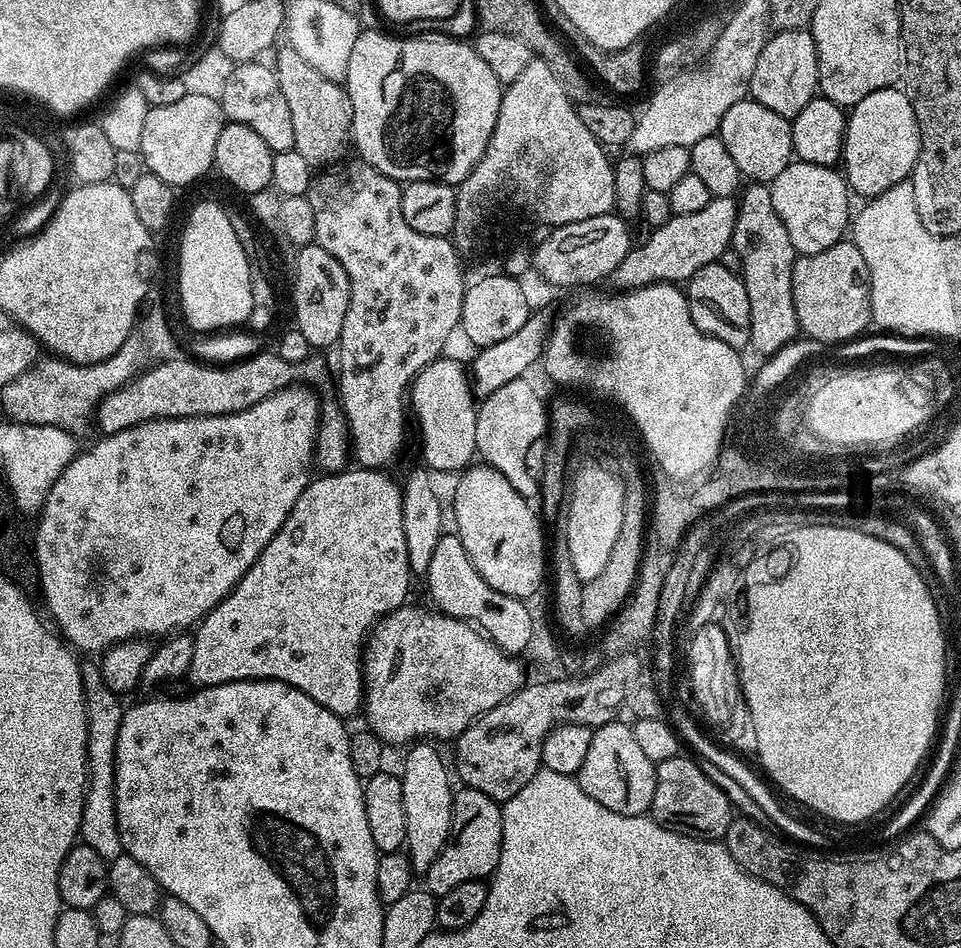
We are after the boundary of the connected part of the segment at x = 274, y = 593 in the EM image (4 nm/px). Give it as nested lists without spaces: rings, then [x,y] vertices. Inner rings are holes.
[[[349,467],[343,472],[320,474],[309,479],[306,490],[294,502],[294,510],[286,518],[286,522],[274,534],[274,538],[258,554],[258,558],[250,566],[250,570],[236,583],[232,593],[221,602],[210,614],[200,621],[195,629],[192,641],[194,642],[194,658],[190,661],[190,670],[187,679],[193,680],[193,685],[201,688],[218,686],[226,682],[238,682],[239,680],[277,680],[286,682],[302,694],[310,694],[314,702],[326,706],[335,716],[349,718],[361,711],[364,702],[364,645],[369,632],[376,622],[383,618],[387,612],[393,612],[396,608],[405,607],[408,596],[408,587],[414,580],[414,574],[410,570],[410,562],[406,558],[406,530],[402,530],[402,500],[404,493],[401,485],[396,484],[388,477],[387,471],[378,468]]]

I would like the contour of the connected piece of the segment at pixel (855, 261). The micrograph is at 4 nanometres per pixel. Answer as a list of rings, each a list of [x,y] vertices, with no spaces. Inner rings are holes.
[[[839,242],[821,253],[809,256],[797,255],[792,271],[792,293],[800,332],[812,340],[820,340],[825,346],[836,344],[839,340],[855,341],[864,332],[863,328],[872,324],[872,295],[866,258],[862,258],[862,250],[858,250],[851,242]]]

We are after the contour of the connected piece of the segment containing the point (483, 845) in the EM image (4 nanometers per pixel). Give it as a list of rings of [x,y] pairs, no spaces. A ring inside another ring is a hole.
[[[461,787],[452,798],[452,829],[448,835],[446,846],[438,858],[430,866],[428,872],[423,873],[423,887],[431,892],[433,896],[439,897],[442,894],[450,894],[454,886],[462,886],[462,882],[471,880],[484,880],[491,877],[498,866],[498,858],[502,850],[502,808],[497,801],[492,800],[482,790]]]

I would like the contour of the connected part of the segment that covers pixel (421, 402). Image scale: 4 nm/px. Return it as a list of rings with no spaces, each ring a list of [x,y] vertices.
[[[444,354],[431,360],[413,378],[410,385],[410,416],[416,419],[416,428],[420,431],[420,452],[425,460],[423,463],[433,473],[448,474],[448,444],[476,444],[474,426],[477,407],[478,400],[473,393],[465,361],[463,364]]]

